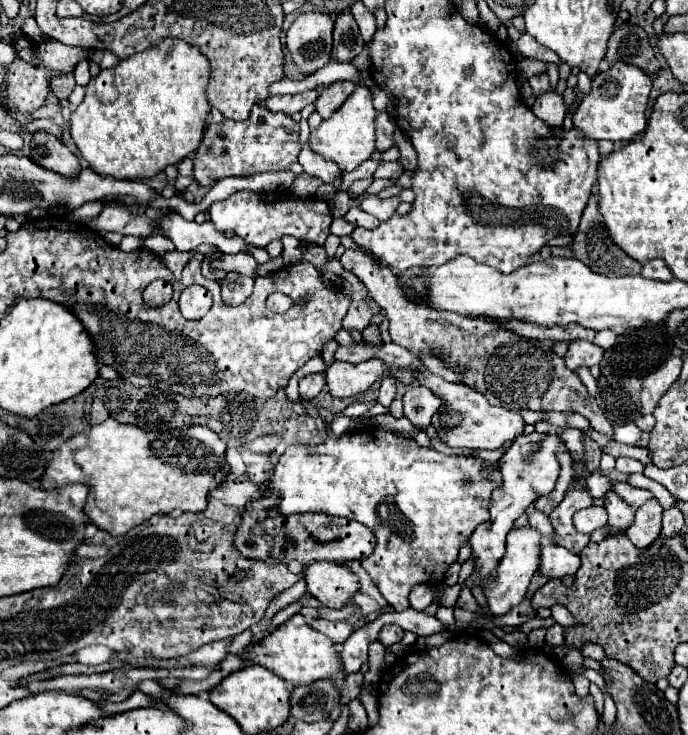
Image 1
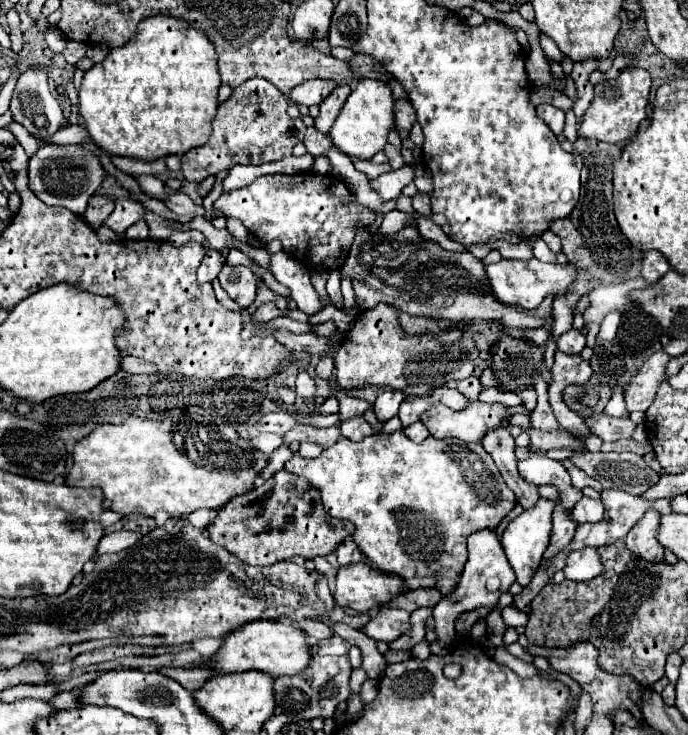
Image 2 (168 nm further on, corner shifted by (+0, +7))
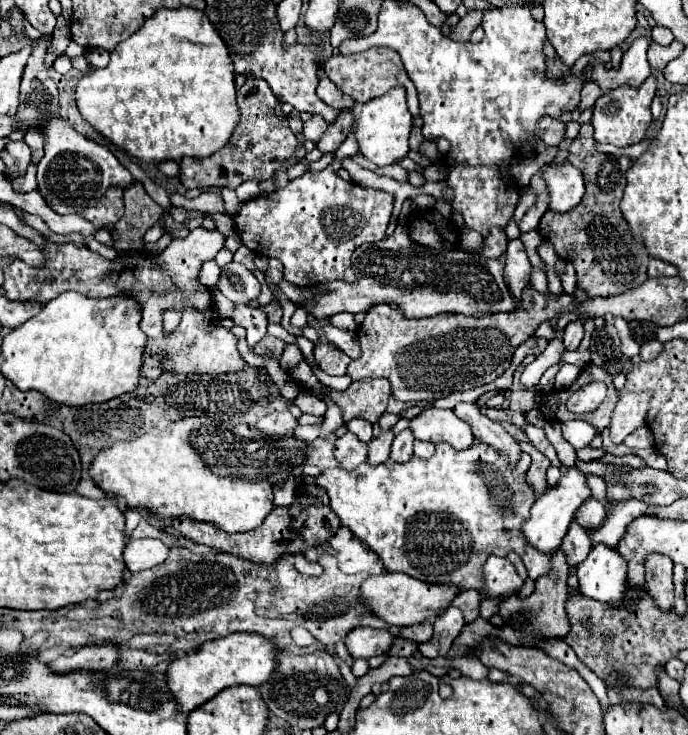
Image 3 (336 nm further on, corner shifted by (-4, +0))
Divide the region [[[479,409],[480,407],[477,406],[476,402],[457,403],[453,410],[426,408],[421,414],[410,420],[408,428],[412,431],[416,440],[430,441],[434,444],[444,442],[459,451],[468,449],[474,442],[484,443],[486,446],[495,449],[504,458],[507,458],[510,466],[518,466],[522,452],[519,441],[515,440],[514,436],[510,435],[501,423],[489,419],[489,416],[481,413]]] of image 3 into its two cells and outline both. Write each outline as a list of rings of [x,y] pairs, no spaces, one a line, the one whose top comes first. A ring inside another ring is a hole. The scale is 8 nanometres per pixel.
[[[457,403],[453,412],[461,421],[464,421],[471,428],[476,442],[484,443],[495,449],[498,454],[508,459],[512,467],[518,466],[521,456],[519,441],[510,435],[501,423],[489,419],[489,416],[479,411],[477,403]]]
[[[426,408],[410,421],[408,428],[416,440],[434,444],[444,442],[459,451],[476,442],[469,425],[461,421],[452,409]]]

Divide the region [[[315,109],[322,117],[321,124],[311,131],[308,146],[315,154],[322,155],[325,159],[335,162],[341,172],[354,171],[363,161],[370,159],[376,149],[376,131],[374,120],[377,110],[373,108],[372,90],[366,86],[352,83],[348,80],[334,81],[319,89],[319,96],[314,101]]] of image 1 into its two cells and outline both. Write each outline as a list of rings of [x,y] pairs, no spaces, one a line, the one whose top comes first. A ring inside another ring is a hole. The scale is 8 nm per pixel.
[[[348,80],[334,81],[319,89],[319,96],[314,101],[315,109],[322,119],[328,119],[333,111],[338,110],[346,99],[356,89],[355,83]]]
[[[358,84],[346,101],[333,111],[328,119],[322,119],[321,124],[311,131],[308,146],[315,154],[335,162],[341,172],[354,171],[363,161],[370,159],[376,149],[376,131],[374,120],[377,110],[373,108],[372,90]]]

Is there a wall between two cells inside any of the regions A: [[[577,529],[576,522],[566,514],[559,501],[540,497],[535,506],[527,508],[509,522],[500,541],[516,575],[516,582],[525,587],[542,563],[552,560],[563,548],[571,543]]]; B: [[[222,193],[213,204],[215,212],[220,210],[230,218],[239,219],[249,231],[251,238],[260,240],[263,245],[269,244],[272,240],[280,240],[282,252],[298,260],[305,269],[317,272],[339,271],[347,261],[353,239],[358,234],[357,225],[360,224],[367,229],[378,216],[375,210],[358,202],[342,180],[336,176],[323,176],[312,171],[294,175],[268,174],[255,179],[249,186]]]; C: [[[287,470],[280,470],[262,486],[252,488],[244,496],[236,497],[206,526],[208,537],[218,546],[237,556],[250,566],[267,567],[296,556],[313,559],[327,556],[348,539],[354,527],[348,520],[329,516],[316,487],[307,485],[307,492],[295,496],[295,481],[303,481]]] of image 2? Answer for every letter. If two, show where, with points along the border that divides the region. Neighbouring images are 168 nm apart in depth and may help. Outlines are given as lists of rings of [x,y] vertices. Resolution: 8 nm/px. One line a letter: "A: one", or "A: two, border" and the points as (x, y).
A: two, border (559, 502), (551, 514), (549, 542), (544, 550), (542, 562)
B: one
C: one

